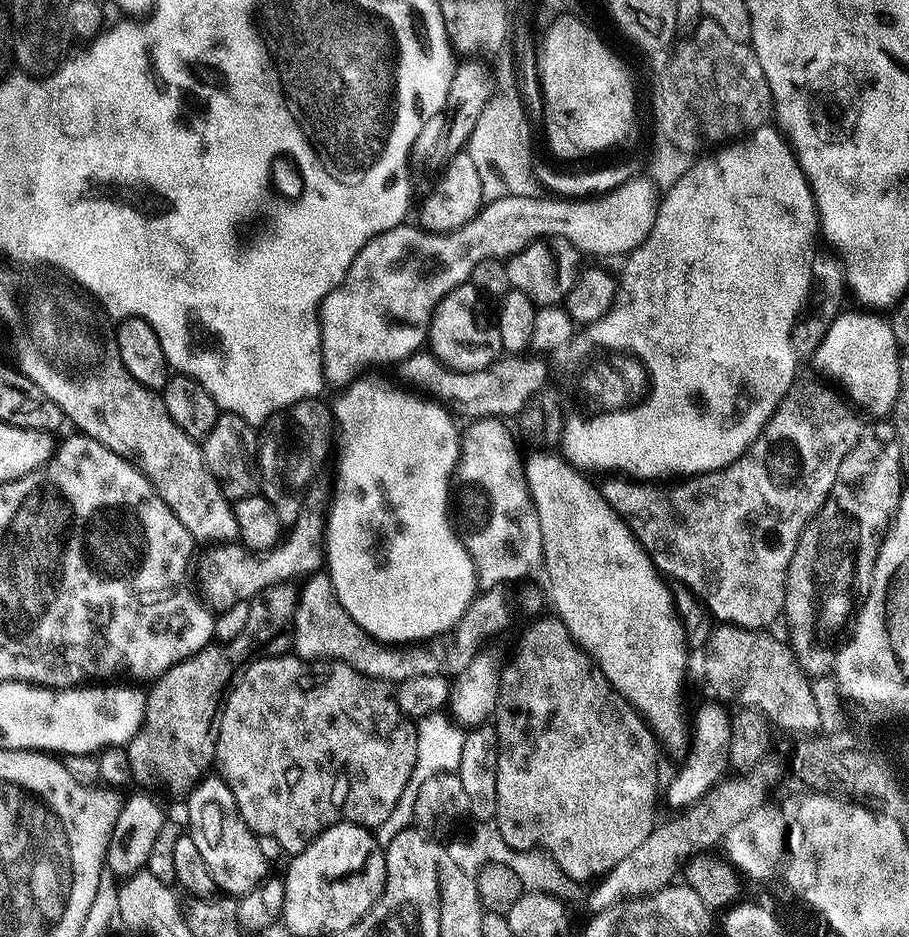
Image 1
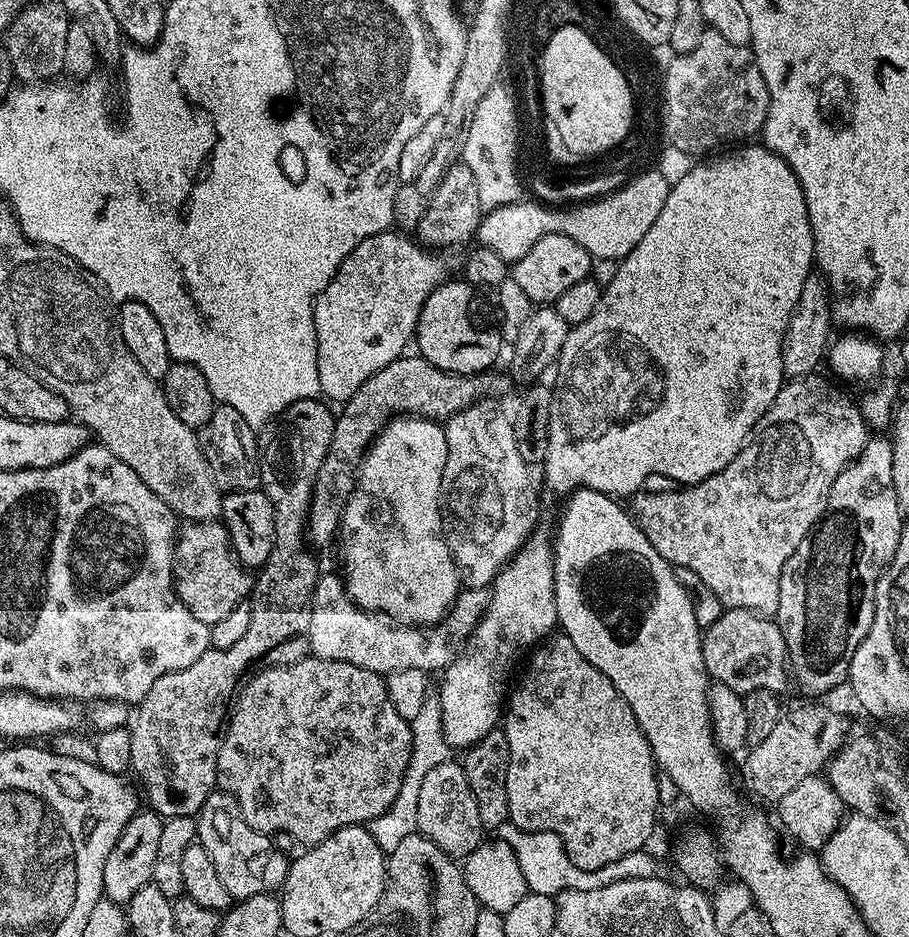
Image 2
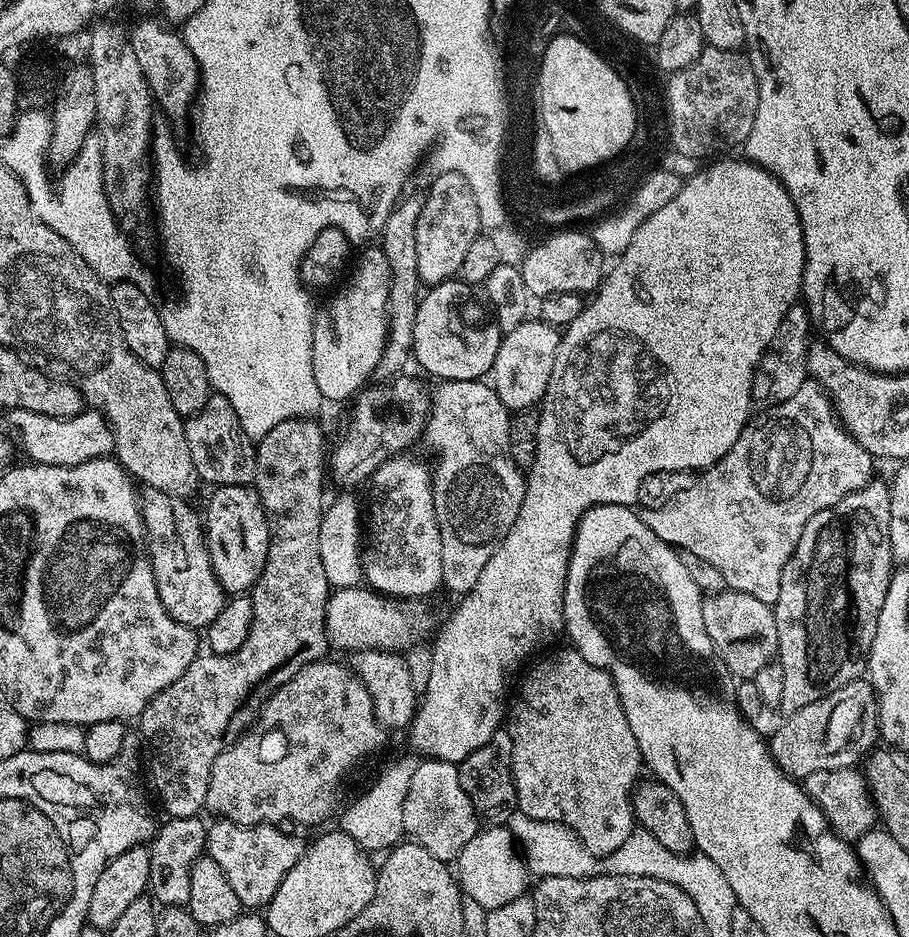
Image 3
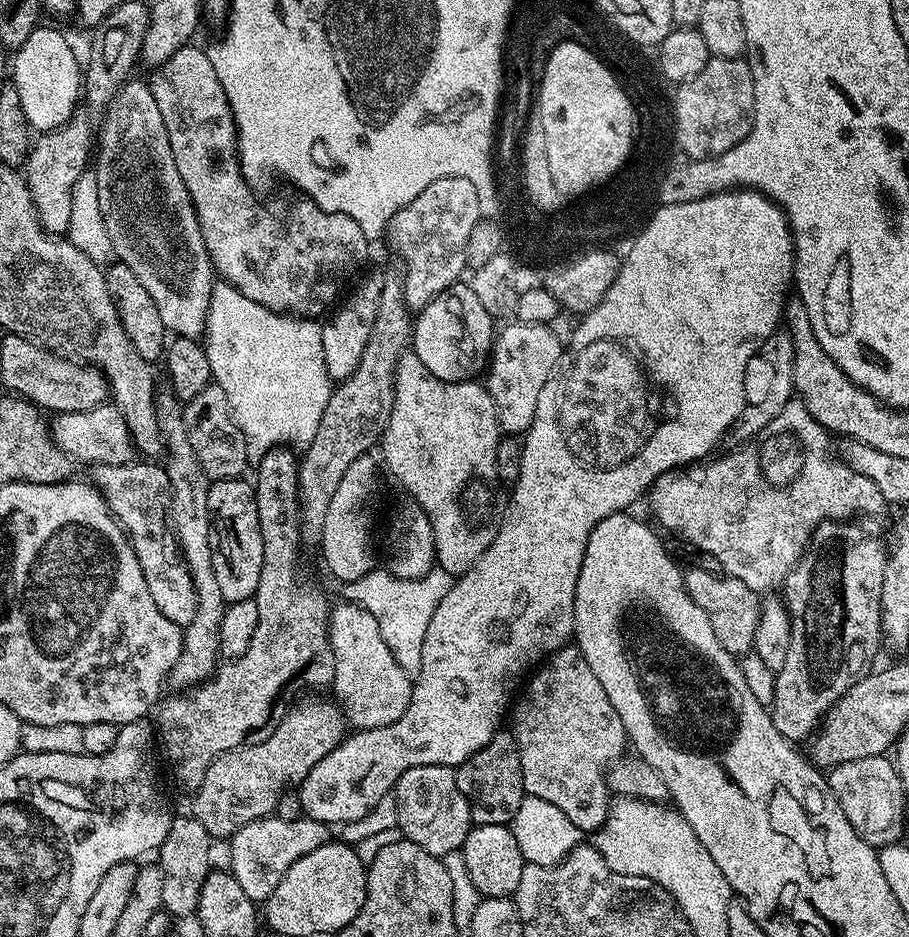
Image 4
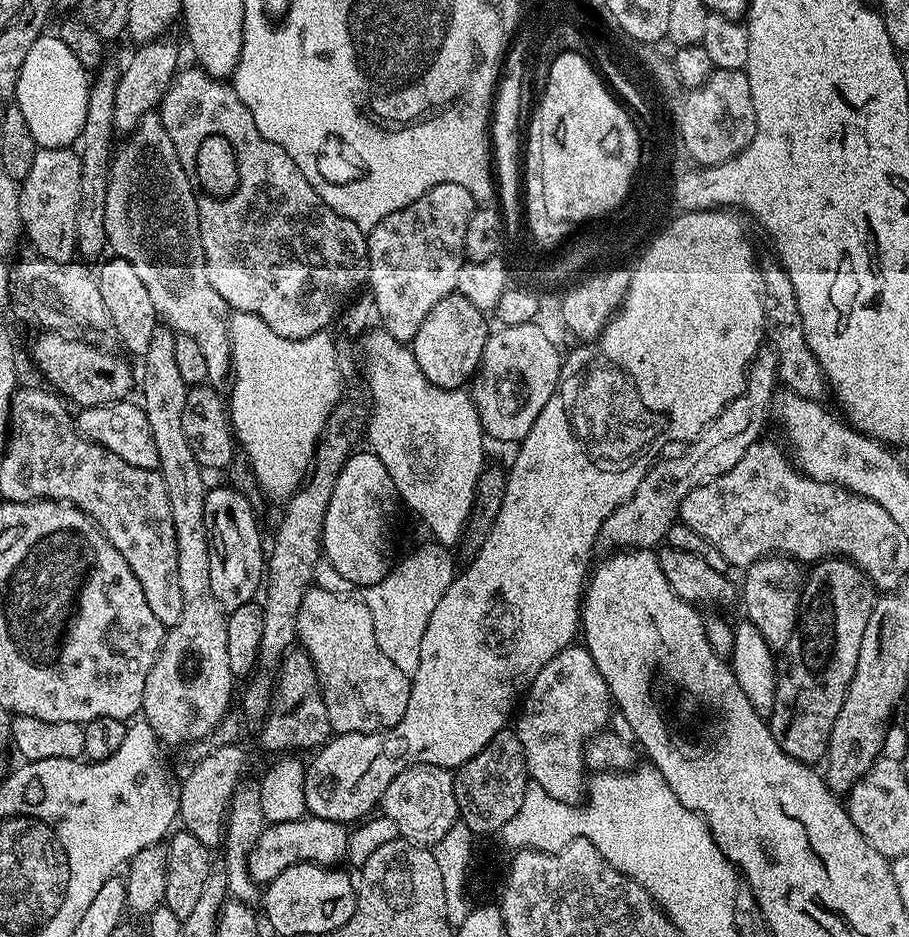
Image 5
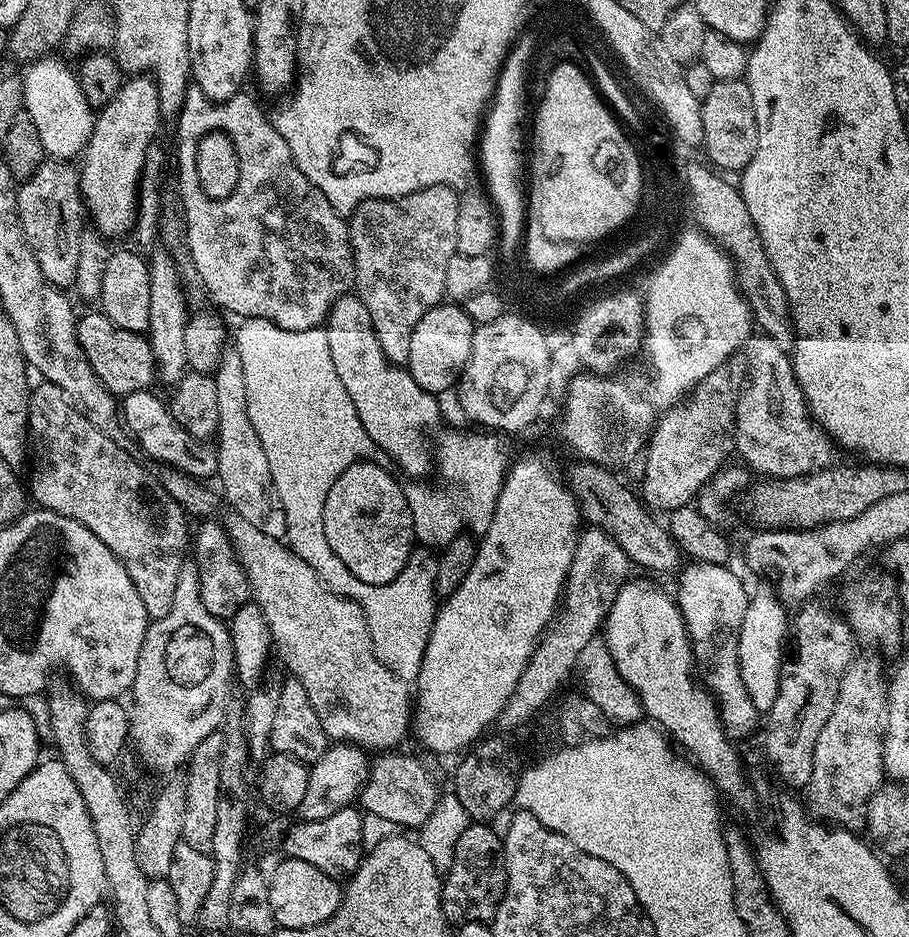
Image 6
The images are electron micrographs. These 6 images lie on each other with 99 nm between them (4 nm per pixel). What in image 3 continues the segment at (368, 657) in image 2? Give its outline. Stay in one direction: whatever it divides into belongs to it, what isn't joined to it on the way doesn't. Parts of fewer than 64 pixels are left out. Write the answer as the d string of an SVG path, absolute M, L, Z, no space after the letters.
M367 586L335 589L328 598L324 623L329 645L333 649L345 648L348 654L375 648L398 653L411 649L417 643L424 620L396 604L399 603L395 599L381 596Z

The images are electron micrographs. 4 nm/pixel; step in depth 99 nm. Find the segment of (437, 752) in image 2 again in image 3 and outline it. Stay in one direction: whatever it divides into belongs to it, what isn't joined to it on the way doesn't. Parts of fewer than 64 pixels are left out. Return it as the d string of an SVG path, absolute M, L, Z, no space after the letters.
M404 756L388 767L364 796L358 797L348 808L341 811L338 821L339 831L344 832L358 842L360 848L371 852L376 849L392 849L401 843L405 835L403 807L406 804L406 791L410 788L410 779L417 770L419 759Z

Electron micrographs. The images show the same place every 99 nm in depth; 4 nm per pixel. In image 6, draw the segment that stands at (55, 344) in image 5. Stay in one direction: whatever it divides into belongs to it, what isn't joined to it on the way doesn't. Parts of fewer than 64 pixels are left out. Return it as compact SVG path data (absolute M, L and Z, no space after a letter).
M99 310L81 315L76 321L76 337L98 378L112 391L112 395L123 398L135 392L146 392L158 380L158 365L154 350L147 335L122 330Z

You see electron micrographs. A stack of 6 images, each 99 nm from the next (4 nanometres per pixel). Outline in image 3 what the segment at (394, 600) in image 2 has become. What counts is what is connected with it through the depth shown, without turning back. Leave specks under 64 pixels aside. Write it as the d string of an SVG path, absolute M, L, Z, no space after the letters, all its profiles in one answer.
M401 454L389 458L375 474L372 475L370 487L372 487L372 501L366 504L366 535L362 540L362 555L360 565L364 568L364 580L367 587L373 592L387 598L401 598L400 596L428 596L437 587L443 585L442 578L442 538L438 530L438 518L436 517L436 507L434 506L434 494L432 493L432 474L433 469L428 468L420 460L415 460L414 457L408 456L412 454Z

